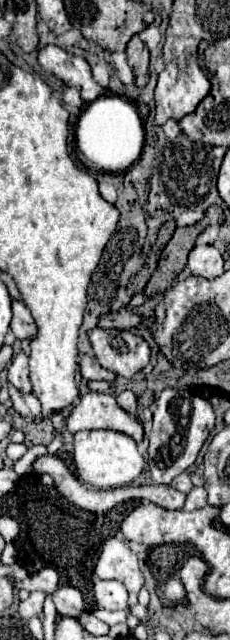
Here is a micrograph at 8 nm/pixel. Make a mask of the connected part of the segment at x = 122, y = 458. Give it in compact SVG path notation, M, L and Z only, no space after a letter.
M85 430L75 434L75 466L77 466L77 476L81 482L109 490L109 488L121 488L131 484L145 466L145 460L141 452L137 450L137 444L133 438L121 432L111 432L111 430Z

